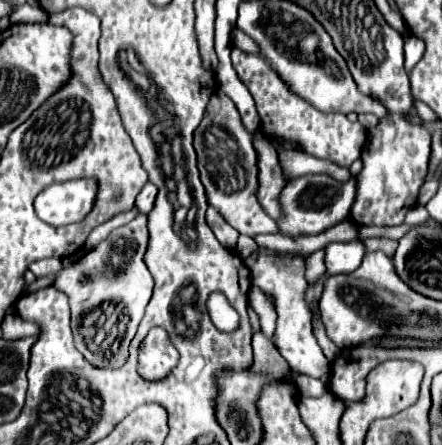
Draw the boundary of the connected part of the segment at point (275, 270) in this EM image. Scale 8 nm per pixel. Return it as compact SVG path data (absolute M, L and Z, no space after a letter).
M262 249L258 256L258 263L250 269L250 279L254 285L258 285L262 291L270 293L276 299L276 335L274 335L274 345L280 351L280 355L288 361L292 373L306 373L312 377L320 377L328 373L330 363L324 357L310 325L310 311L304 303L304 293L306 293L306 279L304 279L304 259L278 259L276 252Z

